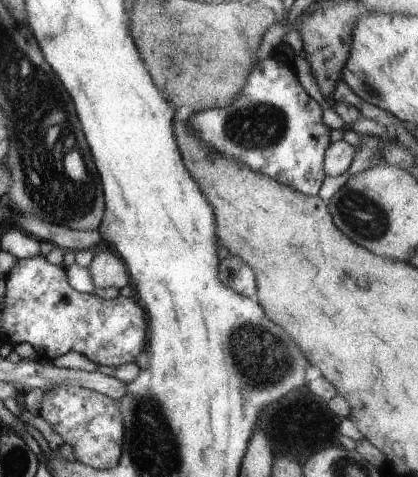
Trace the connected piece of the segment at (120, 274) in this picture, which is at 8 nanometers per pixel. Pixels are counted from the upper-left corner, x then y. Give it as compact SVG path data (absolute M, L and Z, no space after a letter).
M110 247L97 249L96 256L88 268L97 288L115 286L121 289L131 282L126 263Z

